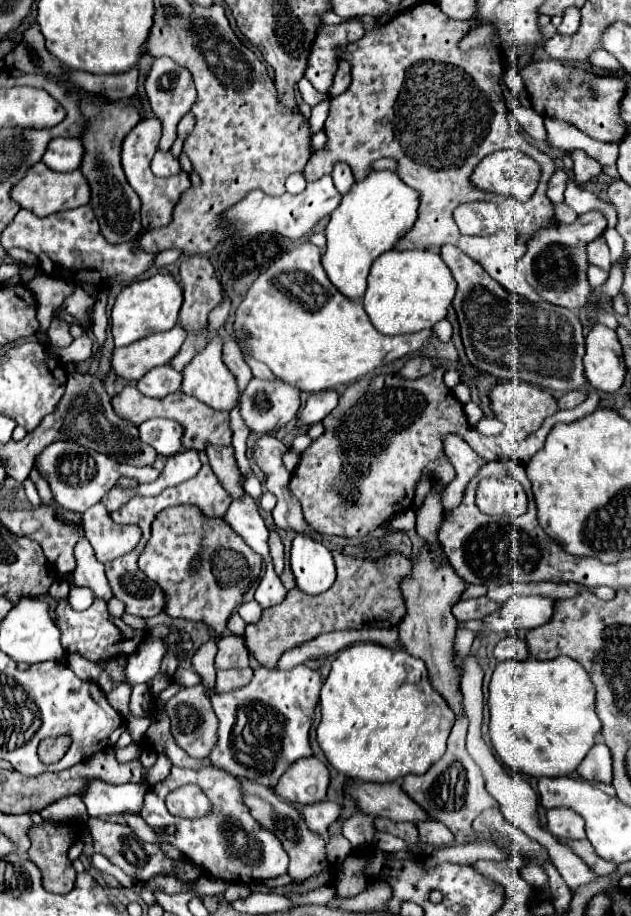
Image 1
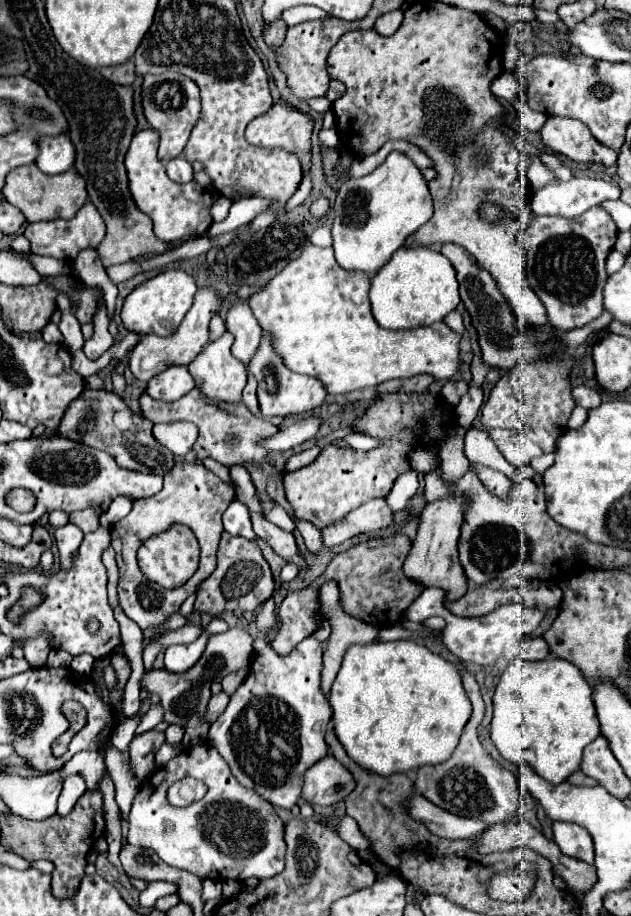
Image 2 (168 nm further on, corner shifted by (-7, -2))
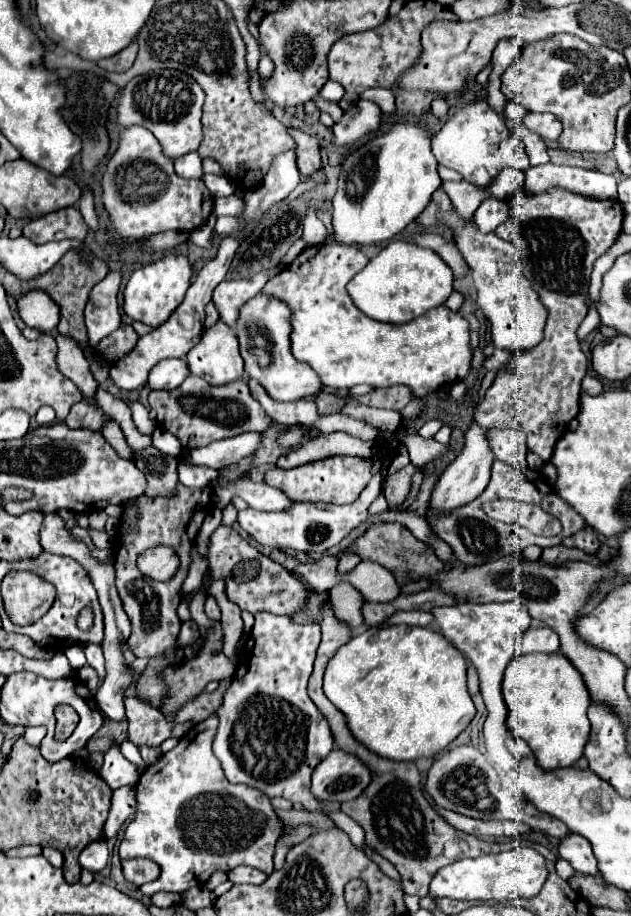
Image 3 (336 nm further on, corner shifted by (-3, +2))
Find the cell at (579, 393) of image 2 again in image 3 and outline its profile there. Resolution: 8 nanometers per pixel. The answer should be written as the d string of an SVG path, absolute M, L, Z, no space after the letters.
M586 376L582 380L582 392L590 394L590 396L598 396L602 392L602 382L598 378L594 378L594 376Z

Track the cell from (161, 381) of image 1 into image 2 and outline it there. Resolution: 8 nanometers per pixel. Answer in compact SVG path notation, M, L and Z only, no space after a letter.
M170 366L148 382L146 392L156 400L172 402L174 398L178 400L184 394L188 394L192 388L194 388L194 380L188 374L188 368L186 366Z

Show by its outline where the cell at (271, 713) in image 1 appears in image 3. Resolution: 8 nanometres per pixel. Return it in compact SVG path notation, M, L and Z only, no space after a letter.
M258 612L256 614L256 624L248 636L248 640L244 642L244 650L240 652L240 662L238 662L238 668L236 668L236 674L228 686L228 690L224 692L224 702L222 706L218 708L218 716L220 716L220 728L218 728L218 734L216 734L216 740L214 740L214 754L218 756L218 760L222 762L222 768L224 768L224 774L230 782L240 782L240 784L248 784L252 788L258 788L260 792L266 792L266 796L274 798L274 796L282 796L290 802L302 802L306 810L312 810L312 812L324 812L328 814L336 826L340 826L354 844L358 844L358 848L364 848L364 830L344 812L332 812L326 808L326 804L322 800L318 800L316 796L312 796L310 792L310 776L314 772L314 768L334 750L334 734L330 730L330 724L328 720L318 712L318 708L314 706L314 702L308 698L308 692L306 692L306 684L308 684L308 678L312 674L312 664L314 664L314 658L316 658L316 650L318 650L318 644L320 644L320 626L318 624L296 624L290 616L272 616L270 612Z

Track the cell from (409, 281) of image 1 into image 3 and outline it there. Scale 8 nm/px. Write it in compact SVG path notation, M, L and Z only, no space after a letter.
M390 242L378 256L374 256L362 272L358 272L346 286L356 308L378 322L404 324L430 308L446 302L452 294L452 270L440 260L440 256L428 248L420 248L414 242Z

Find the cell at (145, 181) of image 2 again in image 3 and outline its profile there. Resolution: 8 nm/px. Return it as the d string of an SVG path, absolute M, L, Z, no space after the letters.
M130 126L120 132L118 148L102 174L102 204L118 236L138 240L168 230L196 230L212 214L214 196L202 180L186 180L174 172L174 160L164 156L152 132L142 126Z

